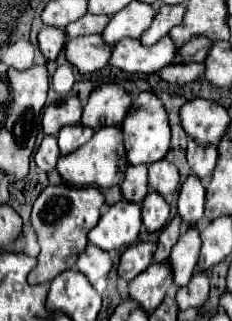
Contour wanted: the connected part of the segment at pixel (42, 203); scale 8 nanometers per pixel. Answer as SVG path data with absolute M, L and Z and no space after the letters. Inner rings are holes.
M49 185L45 187L33 203L31 223L37 233L41 253L37 257L35 269L29 273L29 283L49 283L61 271L73 269L79 253L87 245L87 233L95 227L101 215L103 195L95 187L71 187L71 185Z

